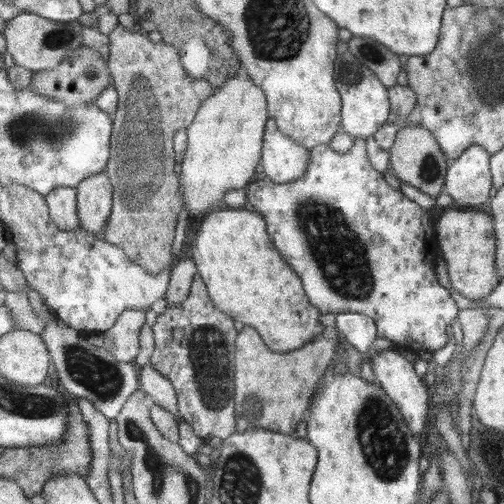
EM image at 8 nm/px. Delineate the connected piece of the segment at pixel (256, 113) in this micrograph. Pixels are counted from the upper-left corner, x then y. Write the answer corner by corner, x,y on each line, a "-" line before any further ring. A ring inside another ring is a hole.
243,71
230,75
222,87
214,88
214,94
204,100
195,116
194,122
187,128
187,154
182,163
182,189
184,204
191,216
206,215
212,210
223,207
221,202
228,189
244,189
254,178
255,166
261,161
263,134
268,118
267,100
262,88
254,84
251,77

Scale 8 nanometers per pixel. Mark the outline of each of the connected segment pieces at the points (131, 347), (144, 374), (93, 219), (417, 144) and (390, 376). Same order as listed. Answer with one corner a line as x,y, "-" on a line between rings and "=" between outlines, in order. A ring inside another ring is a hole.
126,311
114,328
103,331
103,347
121,362
135,363
142,351
142,329
146,325
146,312
=
152,364
141,368
140,374
142,390
149,395
151,400
162,404
164,408
173,412
181,424
183,419
179,407
179,395
174,384
162,372
156,370
=
108,173
94,174
79,186
79,215
82,226
98,234
108,226
114,212
115,188
=
399,123
394,144
389,149
390,177
395,182
406,182
428,196
436,198
442,191
448,159
440,151
432,132
420,125
=
394,348
384,349
382,352
372,352
370,359
376,382
385,391
385,394
396,403
406,427
415,437
423,435
428,427
428,410
430,410
430,394
428,387
416,374
414,364
394,351

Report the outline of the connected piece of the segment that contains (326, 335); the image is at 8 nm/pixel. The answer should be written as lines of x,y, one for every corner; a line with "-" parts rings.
321,314
324,332
290,352
270,351
259,332
244,326
236,338
235,350
235,417
239,433
264,426
280,435
295,435
300,421
307,418
313,393
319,381
331,369
335,347
340,343
336,333
336,315

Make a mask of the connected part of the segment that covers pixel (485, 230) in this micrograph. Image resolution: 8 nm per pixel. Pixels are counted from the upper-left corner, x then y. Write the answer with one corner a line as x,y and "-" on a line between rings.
446,208
436,221
436,242
446,261
452,287
464,298
478,302
499,283
496,273
496,235
492,215
475,208

